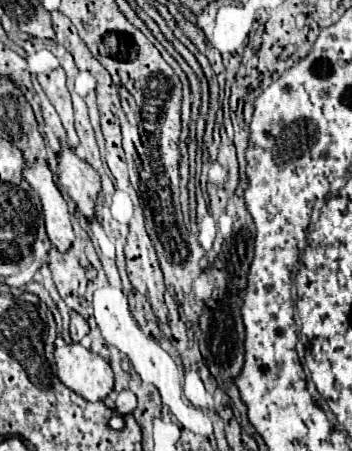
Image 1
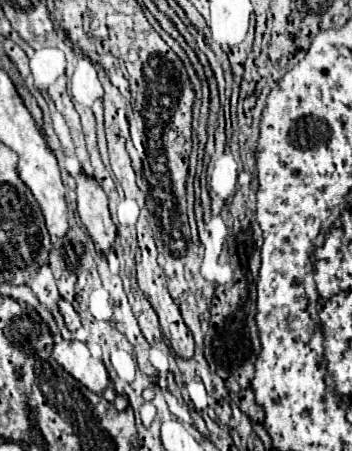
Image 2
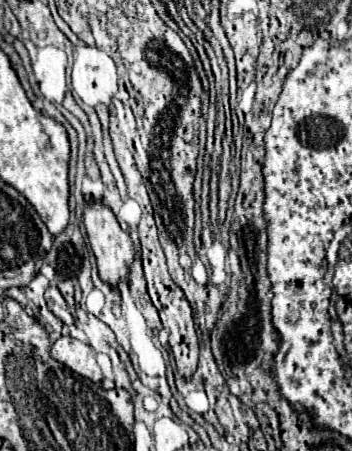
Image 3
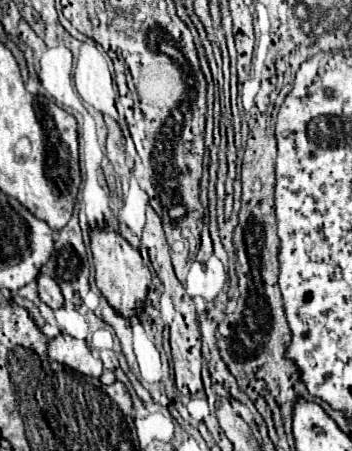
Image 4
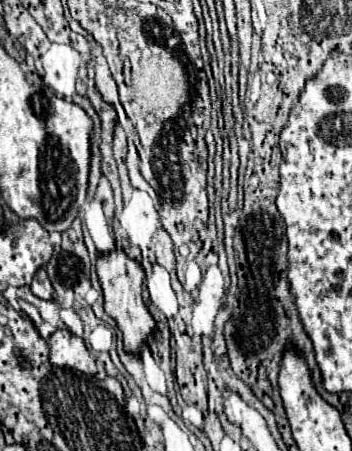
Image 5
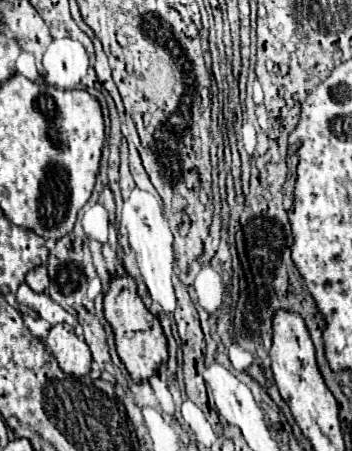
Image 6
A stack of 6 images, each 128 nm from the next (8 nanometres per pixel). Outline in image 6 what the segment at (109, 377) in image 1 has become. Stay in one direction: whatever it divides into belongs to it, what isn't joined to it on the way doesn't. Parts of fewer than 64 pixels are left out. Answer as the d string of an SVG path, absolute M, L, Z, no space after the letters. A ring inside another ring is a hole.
M70 324L52 326L46 336L46 342L66 374L74 376L90 374L90 364L92 364L90 350L86 342L74 334L74 328Z

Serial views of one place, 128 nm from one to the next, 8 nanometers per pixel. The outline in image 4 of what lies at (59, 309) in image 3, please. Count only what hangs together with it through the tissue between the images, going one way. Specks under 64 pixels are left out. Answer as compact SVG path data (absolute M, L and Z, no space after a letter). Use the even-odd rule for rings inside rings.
M40 274L38 276L38 296L40 296L40 300L44 302L44 304L48 304L50 308L60 308L62 304L64 304L64 298L62 298L62 292L60 292L60 288L58 288L58 284L50 278L50 276L46 276L46 274Z

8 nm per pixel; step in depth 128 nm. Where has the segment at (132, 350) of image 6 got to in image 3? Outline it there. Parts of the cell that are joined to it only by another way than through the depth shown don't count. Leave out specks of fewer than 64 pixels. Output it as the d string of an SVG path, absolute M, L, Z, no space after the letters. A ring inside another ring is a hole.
M88 202L84 208L84 228L86 228L88 240L90 240L92 252L96 256L100 280L110 284L112 288L116 288L118 282L128 280L128 270L130 270L130 264L134 262L136 252L134 252L134 244L132 244L130 236L120 228L112 210L108 206L104 206L102 202Z

